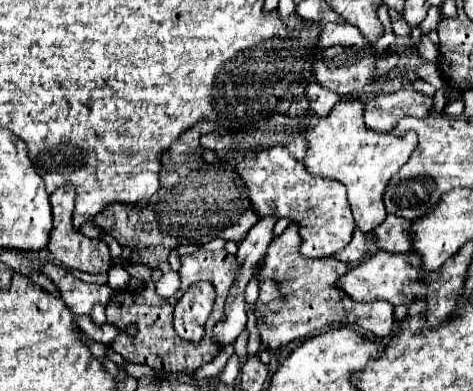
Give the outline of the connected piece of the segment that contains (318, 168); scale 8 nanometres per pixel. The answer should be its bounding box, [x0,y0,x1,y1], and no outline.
[303,100,415,232]

